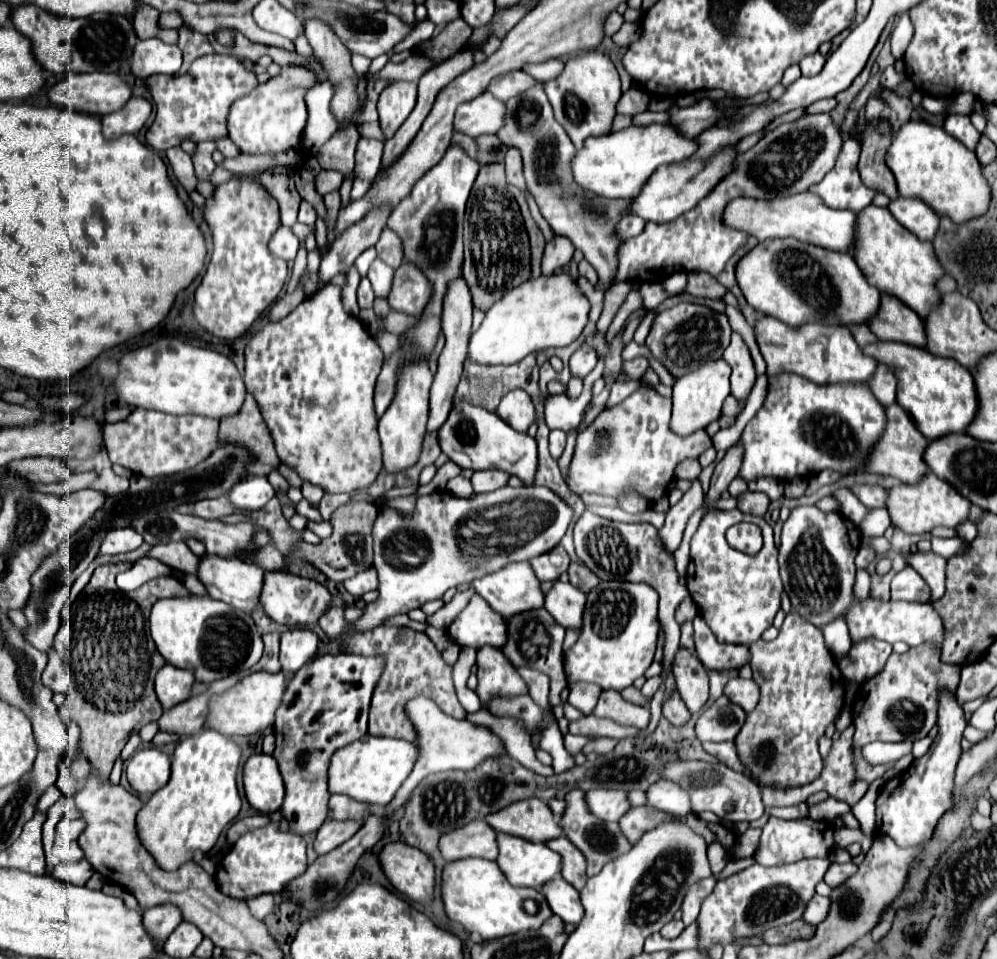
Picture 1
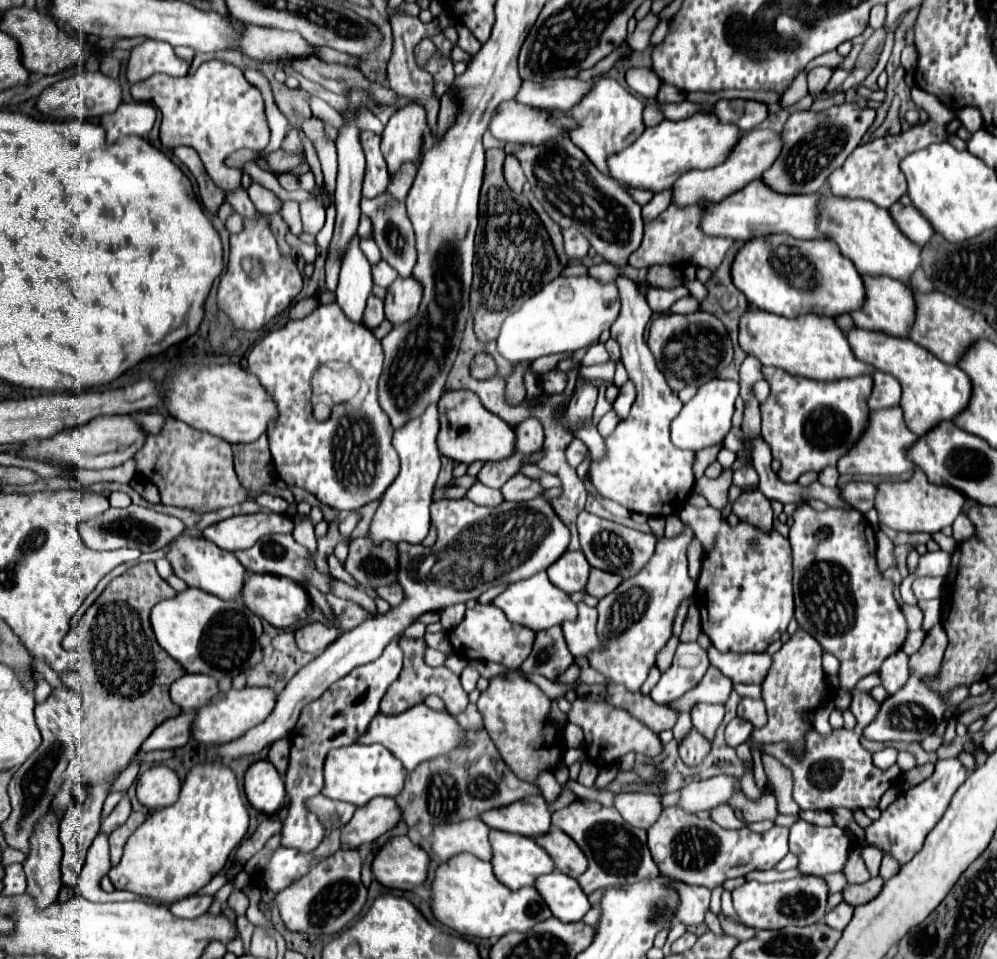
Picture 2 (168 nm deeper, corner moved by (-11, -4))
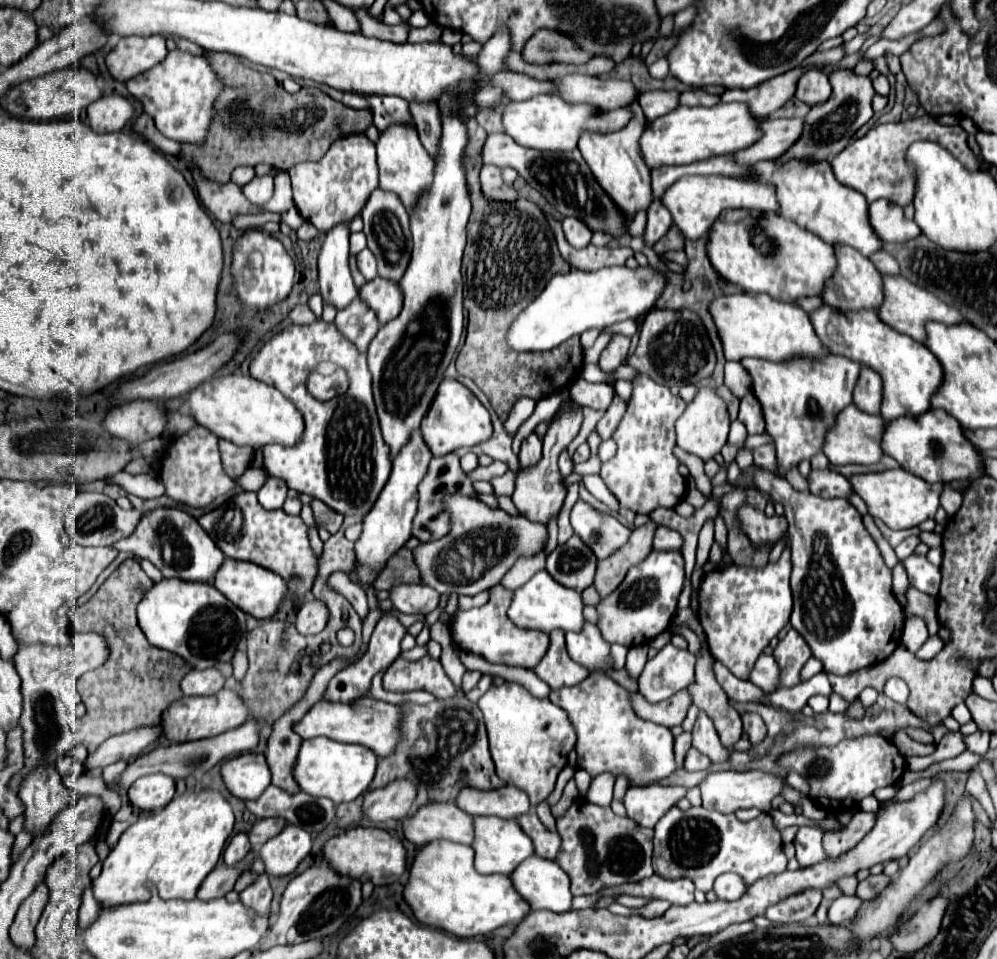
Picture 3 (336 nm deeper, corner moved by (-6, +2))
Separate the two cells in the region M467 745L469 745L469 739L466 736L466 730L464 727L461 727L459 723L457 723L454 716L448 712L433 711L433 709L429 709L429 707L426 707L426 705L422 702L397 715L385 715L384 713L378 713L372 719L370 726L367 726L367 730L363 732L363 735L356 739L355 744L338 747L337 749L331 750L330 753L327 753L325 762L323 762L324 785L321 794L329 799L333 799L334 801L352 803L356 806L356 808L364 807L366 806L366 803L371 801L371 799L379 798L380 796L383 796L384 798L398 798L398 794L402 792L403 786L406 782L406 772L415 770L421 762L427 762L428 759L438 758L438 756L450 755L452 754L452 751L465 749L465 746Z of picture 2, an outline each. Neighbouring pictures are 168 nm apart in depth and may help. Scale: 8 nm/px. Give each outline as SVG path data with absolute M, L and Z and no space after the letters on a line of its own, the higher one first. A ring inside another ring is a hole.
M422 702L397 715L378 713L370 726L356 739L359 745L383 745L399 759L406 772L415 770L421 762L452 754L452 751L465 749L469 745L466 730L448 712L433 711Z
M358 743L338 747L327 753L325 762L323 762L324 785L321 794L334 801L343 801L352 803L356 808L366 806L371 799L379 798L398 798L406 782L406 769L403 764L396 759L394 755L383 745L359 745Z

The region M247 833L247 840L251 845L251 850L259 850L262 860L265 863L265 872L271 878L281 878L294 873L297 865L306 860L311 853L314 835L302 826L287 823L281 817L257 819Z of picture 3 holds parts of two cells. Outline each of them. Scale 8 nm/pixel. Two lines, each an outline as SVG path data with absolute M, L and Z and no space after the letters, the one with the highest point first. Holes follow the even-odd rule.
M281 817L257 819L247 833L251 850L259 850L271 837L278 835L286 823Z
M286 823L282 831L259 848L265 863L265 872L271 878L281 878L294 873L297 865L311 853L314 835L302 826Z

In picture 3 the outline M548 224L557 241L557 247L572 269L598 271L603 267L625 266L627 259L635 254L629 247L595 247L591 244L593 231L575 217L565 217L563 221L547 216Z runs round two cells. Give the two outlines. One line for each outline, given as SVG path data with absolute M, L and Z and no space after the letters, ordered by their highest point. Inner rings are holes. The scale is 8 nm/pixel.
M547 216L547 221L554 232L562 258L571 265L572 269L598 271L603 267L625 266L627 259L635 254L633 249L623 246L617 248L610 245L595 247L594 244L589 244L587 247L576 249L568 243L561 222L554 220L552 216Z
M565 217L561 225L568 243L574 248L583 248L591 244L593 231L585 227L580 220L575 217Z

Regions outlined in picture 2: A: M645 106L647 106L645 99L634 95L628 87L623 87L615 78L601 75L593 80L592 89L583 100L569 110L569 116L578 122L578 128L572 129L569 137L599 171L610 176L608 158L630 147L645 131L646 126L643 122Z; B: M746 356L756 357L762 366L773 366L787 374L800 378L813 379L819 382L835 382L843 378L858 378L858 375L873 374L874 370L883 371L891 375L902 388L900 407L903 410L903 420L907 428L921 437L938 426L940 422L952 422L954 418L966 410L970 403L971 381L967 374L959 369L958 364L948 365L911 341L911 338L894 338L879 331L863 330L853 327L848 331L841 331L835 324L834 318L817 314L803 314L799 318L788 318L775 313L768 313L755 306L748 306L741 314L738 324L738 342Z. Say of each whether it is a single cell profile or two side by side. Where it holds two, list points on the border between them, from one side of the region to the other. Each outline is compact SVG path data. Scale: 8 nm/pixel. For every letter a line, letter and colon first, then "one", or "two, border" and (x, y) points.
A: one
B: two, border (844, 331), (843, 334), (854, 355), (874, 369)

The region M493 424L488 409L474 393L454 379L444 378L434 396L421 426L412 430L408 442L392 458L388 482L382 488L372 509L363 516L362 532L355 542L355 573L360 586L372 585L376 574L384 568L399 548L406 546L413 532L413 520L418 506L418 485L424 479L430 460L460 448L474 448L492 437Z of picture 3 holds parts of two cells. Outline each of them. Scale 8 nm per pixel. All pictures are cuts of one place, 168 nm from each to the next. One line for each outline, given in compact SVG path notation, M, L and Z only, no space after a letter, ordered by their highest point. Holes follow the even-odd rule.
M450 378L441 381L429 411L421 421L420 428L433 457L447 455L460 448L474 448L491 439L493 432L488 409L463 383Z
M421 428L412 430L408 442L392 458L392 469L388 482L382 488L372 509L363 516L362 532L355 542L355 573L359 576L360 586L372 585L376 574L384 568L391 556L399 548L406 546L413 532L413 520L418 506L418 485L424 479L433 454L426 445Z

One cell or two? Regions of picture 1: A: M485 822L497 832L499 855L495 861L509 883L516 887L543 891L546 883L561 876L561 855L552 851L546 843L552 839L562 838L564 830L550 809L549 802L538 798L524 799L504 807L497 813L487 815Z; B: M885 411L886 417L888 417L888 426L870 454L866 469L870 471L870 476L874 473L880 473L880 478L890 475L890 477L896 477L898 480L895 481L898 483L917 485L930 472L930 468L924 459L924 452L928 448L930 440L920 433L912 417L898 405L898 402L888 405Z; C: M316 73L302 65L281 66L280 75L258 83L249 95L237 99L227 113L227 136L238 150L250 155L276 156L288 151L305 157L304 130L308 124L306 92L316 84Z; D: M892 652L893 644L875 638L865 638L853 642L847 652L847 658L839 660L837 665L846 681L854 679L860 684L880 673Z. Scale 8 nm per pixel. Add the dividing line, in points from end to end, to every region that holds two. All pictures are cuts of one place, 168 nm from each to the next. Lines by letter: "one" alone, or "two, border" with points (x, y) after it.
A: two, border (497, 834), (503, 832), (523, 837), (527, 840), (545, 843)
B: one
C: one
D: one

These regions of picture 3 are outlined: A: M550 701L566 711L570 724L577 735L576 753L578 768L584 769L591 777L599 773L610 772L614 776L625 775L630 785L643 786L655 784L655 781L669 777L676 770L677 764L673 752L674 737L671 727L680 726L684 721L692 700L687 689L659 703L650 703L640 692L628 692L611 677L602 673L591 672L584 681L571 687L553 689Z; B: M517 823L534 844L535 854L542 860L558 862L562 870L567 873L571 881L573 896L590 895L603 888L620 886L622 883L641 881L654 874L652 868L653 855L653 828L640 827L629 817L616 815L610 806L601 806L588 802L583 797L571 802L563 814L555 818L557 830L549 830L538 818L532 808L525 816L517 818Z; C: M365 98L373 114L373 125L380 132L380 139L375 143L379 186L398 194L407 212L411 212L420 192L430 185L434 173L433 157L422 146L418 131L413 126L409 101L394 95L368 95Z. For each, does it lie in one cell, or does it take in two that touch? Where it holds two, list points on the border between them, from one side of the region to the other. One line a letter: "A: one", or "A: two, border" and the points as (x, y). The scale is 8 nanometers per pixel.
A: two, border (631, 692), (629, 695), (631, 708), (641, 718), (669, 728)
B: two, border (557, 830), (561, 838), (561, 849), (557, 855), (557, 861)
C: two, border (412, 125), (407, 121), (393, 121), (380, 132)

